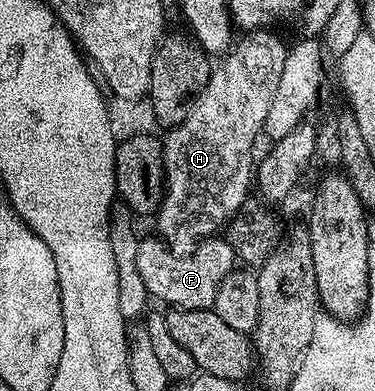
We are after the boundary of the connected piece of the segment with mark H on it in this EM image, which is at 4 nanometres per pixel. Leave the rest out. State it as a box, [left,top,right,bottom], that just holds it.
[155,29,289,253]

